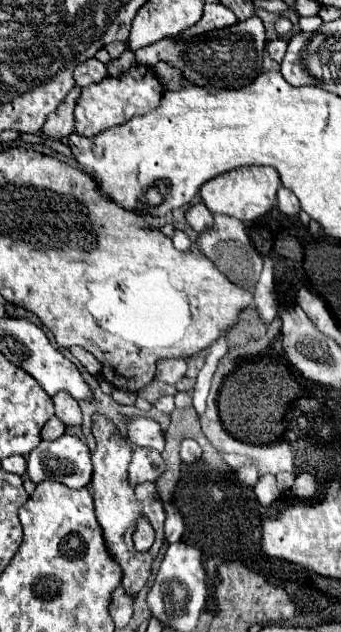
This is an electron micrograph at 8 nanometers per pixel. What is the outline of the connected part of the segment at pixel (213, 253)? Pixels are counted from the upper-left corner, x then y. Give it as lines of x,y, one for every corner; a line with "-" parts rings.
214,214
214,226
200,234
198,246
218,266
218,270
224,272
232,282
242,284
244,288
250,288
250,290
256,286
262,272
262,258
256,254
242,220
230,218
224,214

